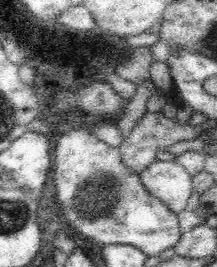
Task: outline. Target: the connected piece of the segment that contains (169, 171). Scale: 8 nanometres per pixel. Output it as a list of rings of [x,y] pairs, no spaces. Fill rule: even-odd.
[[[155,159],[140,179],[148,192],[159,198],[174,214],[182,213],[193,191],[193,177],[175,160]]]

